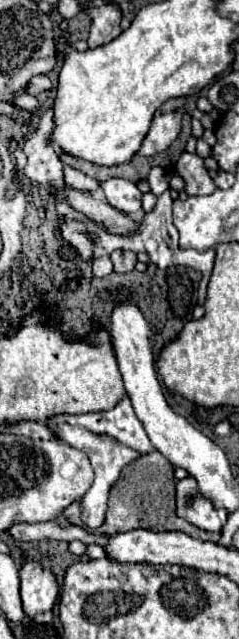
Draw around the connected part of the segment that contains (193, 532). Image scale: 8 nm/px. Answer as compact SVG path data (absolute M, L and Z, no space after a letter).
M150 452L134 462L130 462L118 482L110 490L110 502L108 502L108 512L106 512L106 522L102 528L98 528L98 534L108 534L114 536L118 532L126 532L132 528L146 528L146 530L180 530L192 538L206 540L206 542L218 542L220 534L198 530L196 526L190 526L186 520L176 516L176 504L174 504L174 468L172 464L160 454L160 452Z

